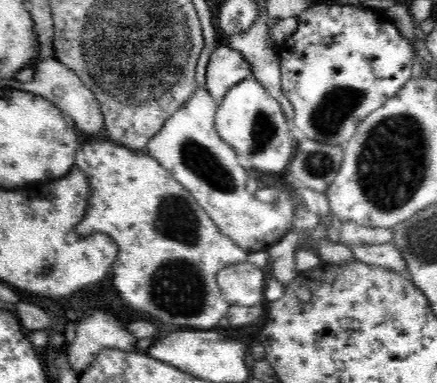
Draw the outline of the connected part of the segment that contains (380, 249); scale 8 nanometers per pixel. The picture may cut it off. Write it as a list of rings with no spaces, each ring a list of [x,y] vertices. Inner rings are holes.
[[[391,243],[372,244],[372,246],[352,246],[350,250],[352,250],[354,257],[358,261],[372,266],[389,268],[389,270],[410,280],[406,261],[402,259],[400,250],[396,249]]]

